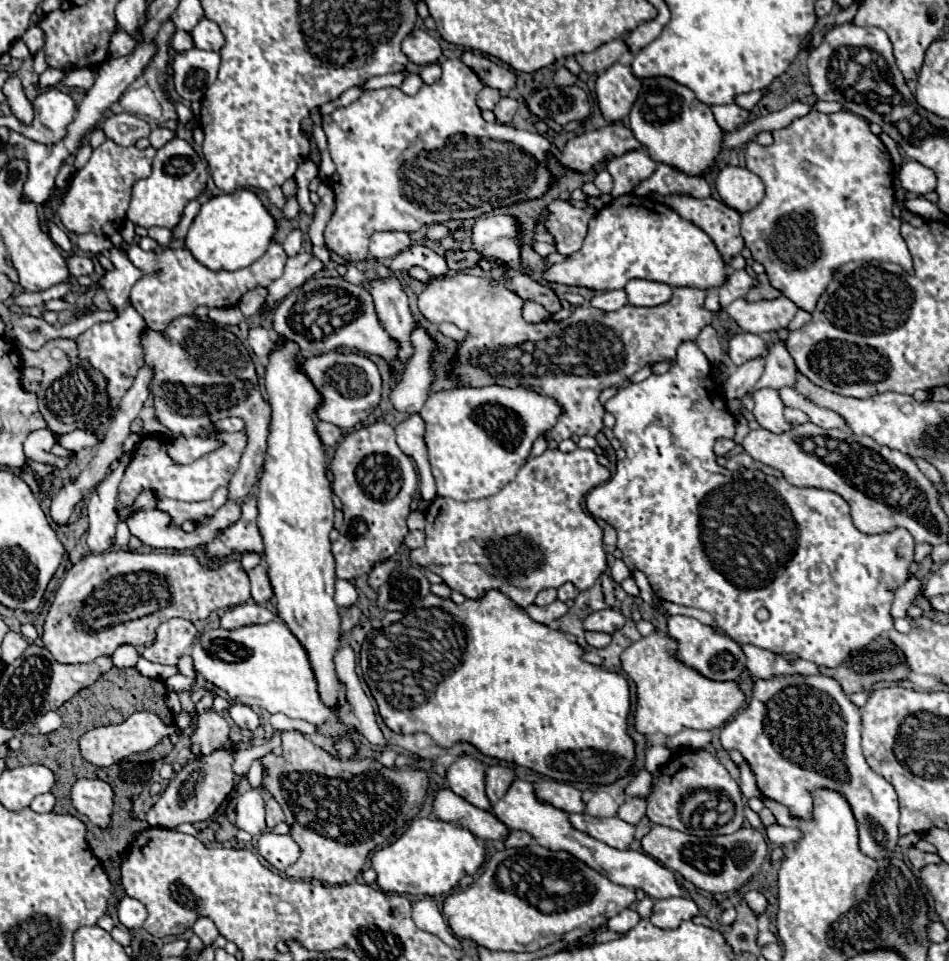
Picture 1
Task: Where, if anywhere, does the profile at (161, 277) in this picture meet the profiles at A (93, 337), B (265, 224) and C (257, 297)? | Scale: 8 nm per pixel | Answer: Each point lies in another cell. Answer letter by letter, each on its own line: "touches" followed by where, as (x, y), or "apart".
A: touches (139, 314)
B: touches (223, 269)
C: touches (250, 290)

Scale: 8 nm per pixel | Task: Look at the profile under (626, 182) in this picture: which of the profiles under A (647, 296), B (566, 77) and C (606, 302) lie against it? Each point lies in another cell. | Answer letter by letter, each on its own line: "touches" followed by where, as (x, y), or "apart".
A: apart
B: apart
C: apart

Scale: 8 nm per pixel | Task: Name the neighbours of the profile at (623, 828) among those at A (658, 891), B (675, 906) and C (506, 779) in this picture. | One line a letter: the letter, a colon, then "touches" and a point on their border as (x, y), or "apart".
A: touches (592, 836)
B: apart
C: apart

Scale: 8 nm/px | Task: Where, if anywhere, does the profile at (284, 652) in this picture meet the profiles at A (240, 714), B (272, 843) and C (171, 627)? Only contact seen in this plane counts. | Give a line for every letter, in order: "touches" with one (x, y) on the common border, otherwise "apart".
A: touches (246, 704)
B: apart
C: touches (193, 641)

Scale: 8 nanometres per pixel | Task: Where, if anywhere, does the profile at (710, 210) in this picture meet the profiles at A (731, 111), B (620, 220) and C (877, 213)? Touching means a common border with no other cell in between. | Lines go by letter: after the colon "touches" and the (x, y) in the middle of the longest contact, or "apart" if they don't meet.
A: apart
B: touches (699, 228)
C: touches (740, 230)

